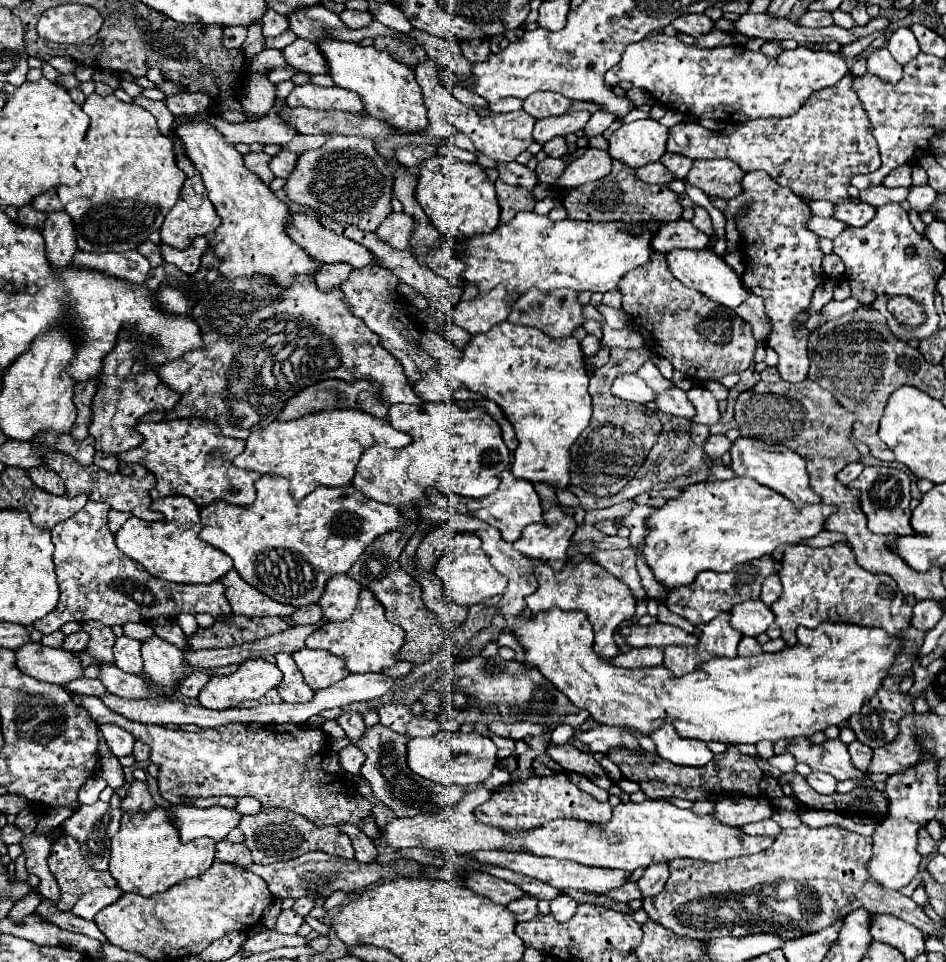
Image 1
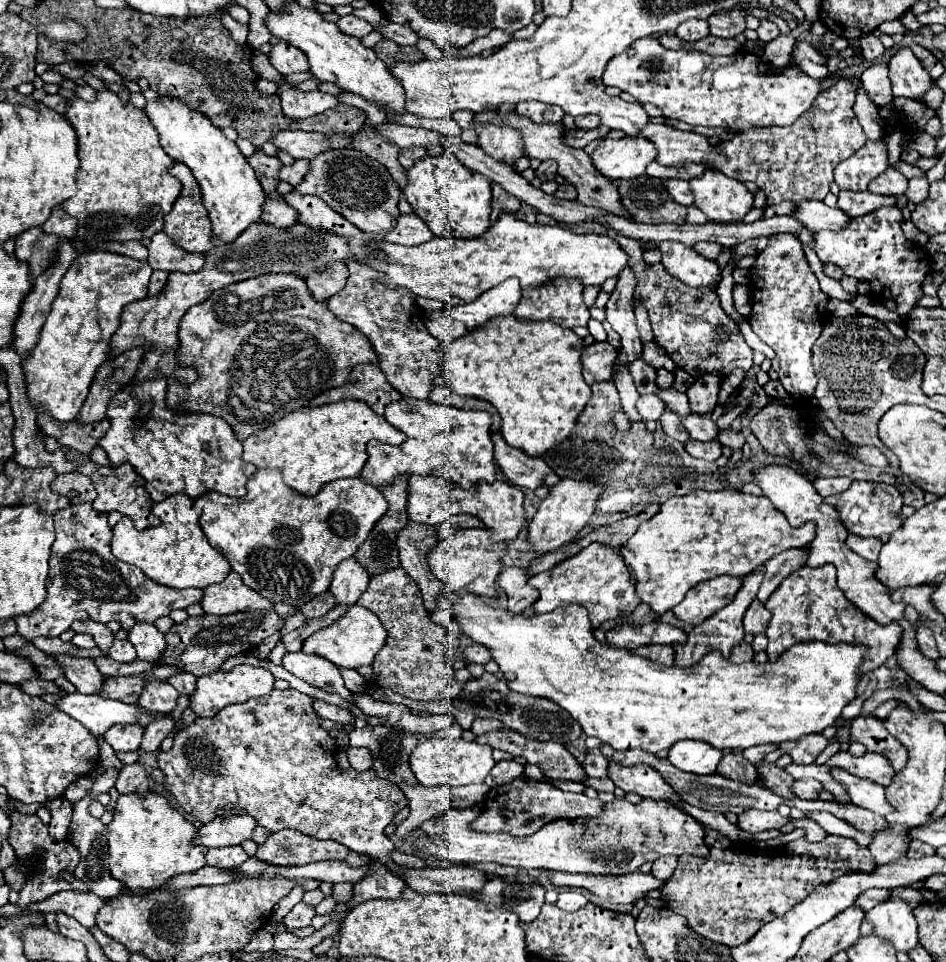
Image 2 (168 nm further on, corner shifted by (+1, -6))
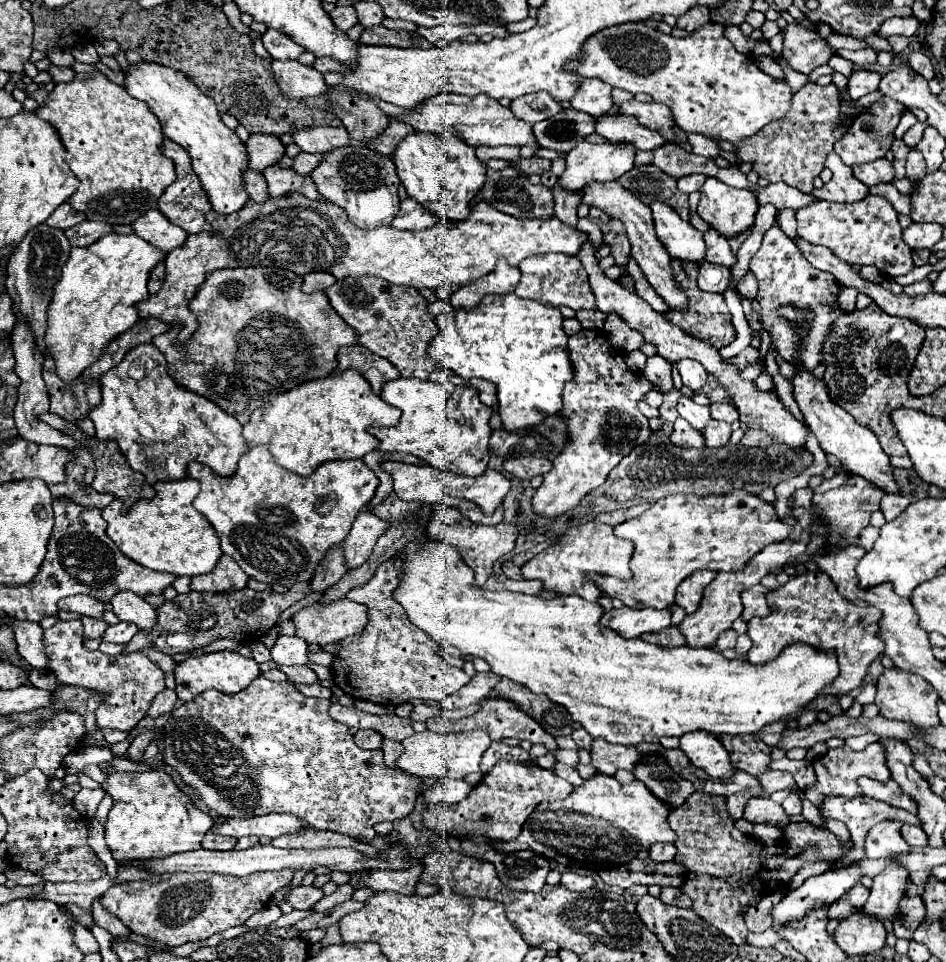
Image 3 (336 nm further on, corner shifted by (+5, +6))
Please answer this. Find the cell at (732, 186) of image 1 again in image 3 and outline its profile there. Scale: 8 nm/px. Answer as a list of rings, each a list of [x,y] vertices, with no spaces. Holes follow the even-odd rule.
[[[706,177],[700,189],[698,215],[724,237],[738,235],[754,223],[758,203],[748,189],[730,187],[716,177]]]

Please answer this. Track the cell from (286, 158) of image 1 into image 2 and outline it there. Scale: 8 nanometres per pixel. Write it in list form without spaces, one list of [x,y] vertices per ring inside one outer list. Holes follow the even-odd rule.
[[[298,159],[294,165],[284,167],[284,169],[280,171],[280,179],[288,181],[292,187],[296,187],[296,185],[304,179],[304,175],[308,173],[308,169],[310,169],[310,161],[306,161],[306,159]]]

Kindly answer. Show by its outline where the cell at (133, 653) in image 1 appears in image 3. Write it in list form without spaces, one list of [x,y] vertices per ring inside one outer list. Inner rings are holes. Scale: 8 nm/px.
[[[116,623],[116,625],[110,625],[106,631],[104,631],[104,641],[108,643],[120,643],[120,645],[126,645],[130,643],[130,639],[138,633],[136,625],[132,623]]]

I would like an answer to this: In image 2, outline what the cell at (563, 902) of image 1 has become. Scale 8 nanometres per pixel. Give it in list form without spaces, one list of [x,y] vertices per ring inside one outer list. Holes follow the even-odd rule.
[[[568,889],[568,891],[562,891],[560,897],[558,897],[558,907],[564,909],[564,911],[578,911],[584,903],[588,903],[588,897],[576,889]]]

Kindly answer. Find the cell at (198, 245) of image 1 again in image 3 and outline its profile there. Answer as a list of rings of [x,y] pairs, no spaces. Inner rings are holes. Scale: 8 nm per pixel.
[[[158,209],[152,213],[146,213],[144,217],[136,219],[132,223],[134,233],[160,249],[162,253],[170,253],[176,247],[182,247],[184,241],[188,239],[188,233],[176,225],[172,225]]]

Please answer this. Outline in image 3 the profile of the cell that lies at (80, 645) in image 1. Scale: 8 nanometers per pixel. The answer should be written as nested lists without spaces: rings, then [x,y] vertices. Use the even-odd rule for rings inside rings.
[[[80,617],[80,621],[82,621],[82,625],[84,625],[84,635],[86,635],[88,639],[100,639],[102,633],[104,633],[104,629],[108,627],[102,619],[96,621],[96,619],[92,619],[92,617]]]

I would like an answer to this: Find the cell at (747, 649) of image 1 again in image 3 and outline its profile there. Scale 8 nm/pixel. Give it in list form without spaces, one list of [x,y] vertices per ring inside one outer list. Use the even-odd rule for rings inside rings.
[[[728,629],[728,631],[724,631],[724,633],[720,633],[720,637],[718,637],[718,641],[716,641],[716,649],[718,651],[724,651],[724,649],[734,649],[734,645],[736,645],[736,631],[734,629]]]

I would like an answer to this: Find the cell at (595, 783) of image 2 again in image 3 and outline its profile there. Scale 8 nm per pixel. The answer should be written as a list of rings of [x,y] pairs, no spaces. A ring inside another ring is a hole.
[[[558,749],[556,753],[554,753],[554,757],[560,761],[560,763],[564,763],[564,765],[570,765],[570,767],[578,767],[578,763],[580,763],[580,757],[578,757],[578,751],[566,751],[566,749]]]

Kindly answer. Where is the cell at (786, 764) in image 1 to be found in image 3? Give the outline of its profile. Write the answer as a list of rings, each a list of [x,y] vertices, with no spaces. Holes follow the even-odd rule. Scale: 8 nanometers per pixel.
[[[870,743],[864,751],[852,751],[848,745],[838,747],[838,749],[828,749],[828,753],[824,757],[816,759],[812,763],[812,767],[818,775],[818,781],[814,787],[806,789],[806,799],[810,799],[816,807],[820,807],[820,797],[826,797],[826,795],[844,795],[844,797],[860,795],[856,779],[862,775],[878,779],[878,781],[890,779],[890,773],[888,773],[886,761],[884,761],[884,749],[880,749],[880,743]]]

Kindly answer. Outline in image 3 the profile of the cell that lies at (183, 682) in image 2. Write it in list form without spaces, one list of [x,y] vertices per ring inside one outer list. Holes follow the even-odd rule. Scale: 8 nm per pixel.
[[[142,649],[142,653],[146,653],[146,657],[148,657],[150,661],[154,661],[164,673],[174,673],[174,669],[176,669],[176,665],[178,665],[170,655],[166,655],[166,653],[158,651],[158,649]]]

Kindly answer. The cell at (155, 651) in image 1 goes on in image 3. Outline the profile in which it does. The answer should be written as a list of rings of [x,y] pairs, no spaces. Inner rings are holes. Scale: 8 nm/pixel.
[[[118,593],[112,597],[112,611],[116,613],[118,619],[134,623],[140,631],[156,627],[156,609],[150,607],[142,597],[136,597],[134,593]]]

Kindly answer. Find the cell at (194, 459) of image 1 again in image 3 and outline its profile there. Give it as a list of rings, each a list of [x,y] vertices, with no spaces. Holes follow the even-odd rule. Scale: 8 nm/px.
[[[152,343],[138,345],[132,351],[128,351],[128,355],[124,355],[124,359],[116,367],[112,367],[100,379],[100,383],[102,383],[102,405],[92,409],[90,413],[90,419],[96,427],[96,439],[116,441],[128,465],[140,471],[146,477],[148,485],[156,485],[158,481],[184,479],[190,461],[208,465],[220,477],[232,477],[236,473],[238,459],[248,451],[248,445],[242,439],[242,425],[206,397],[180,389],[166,373],[164,355]]]

